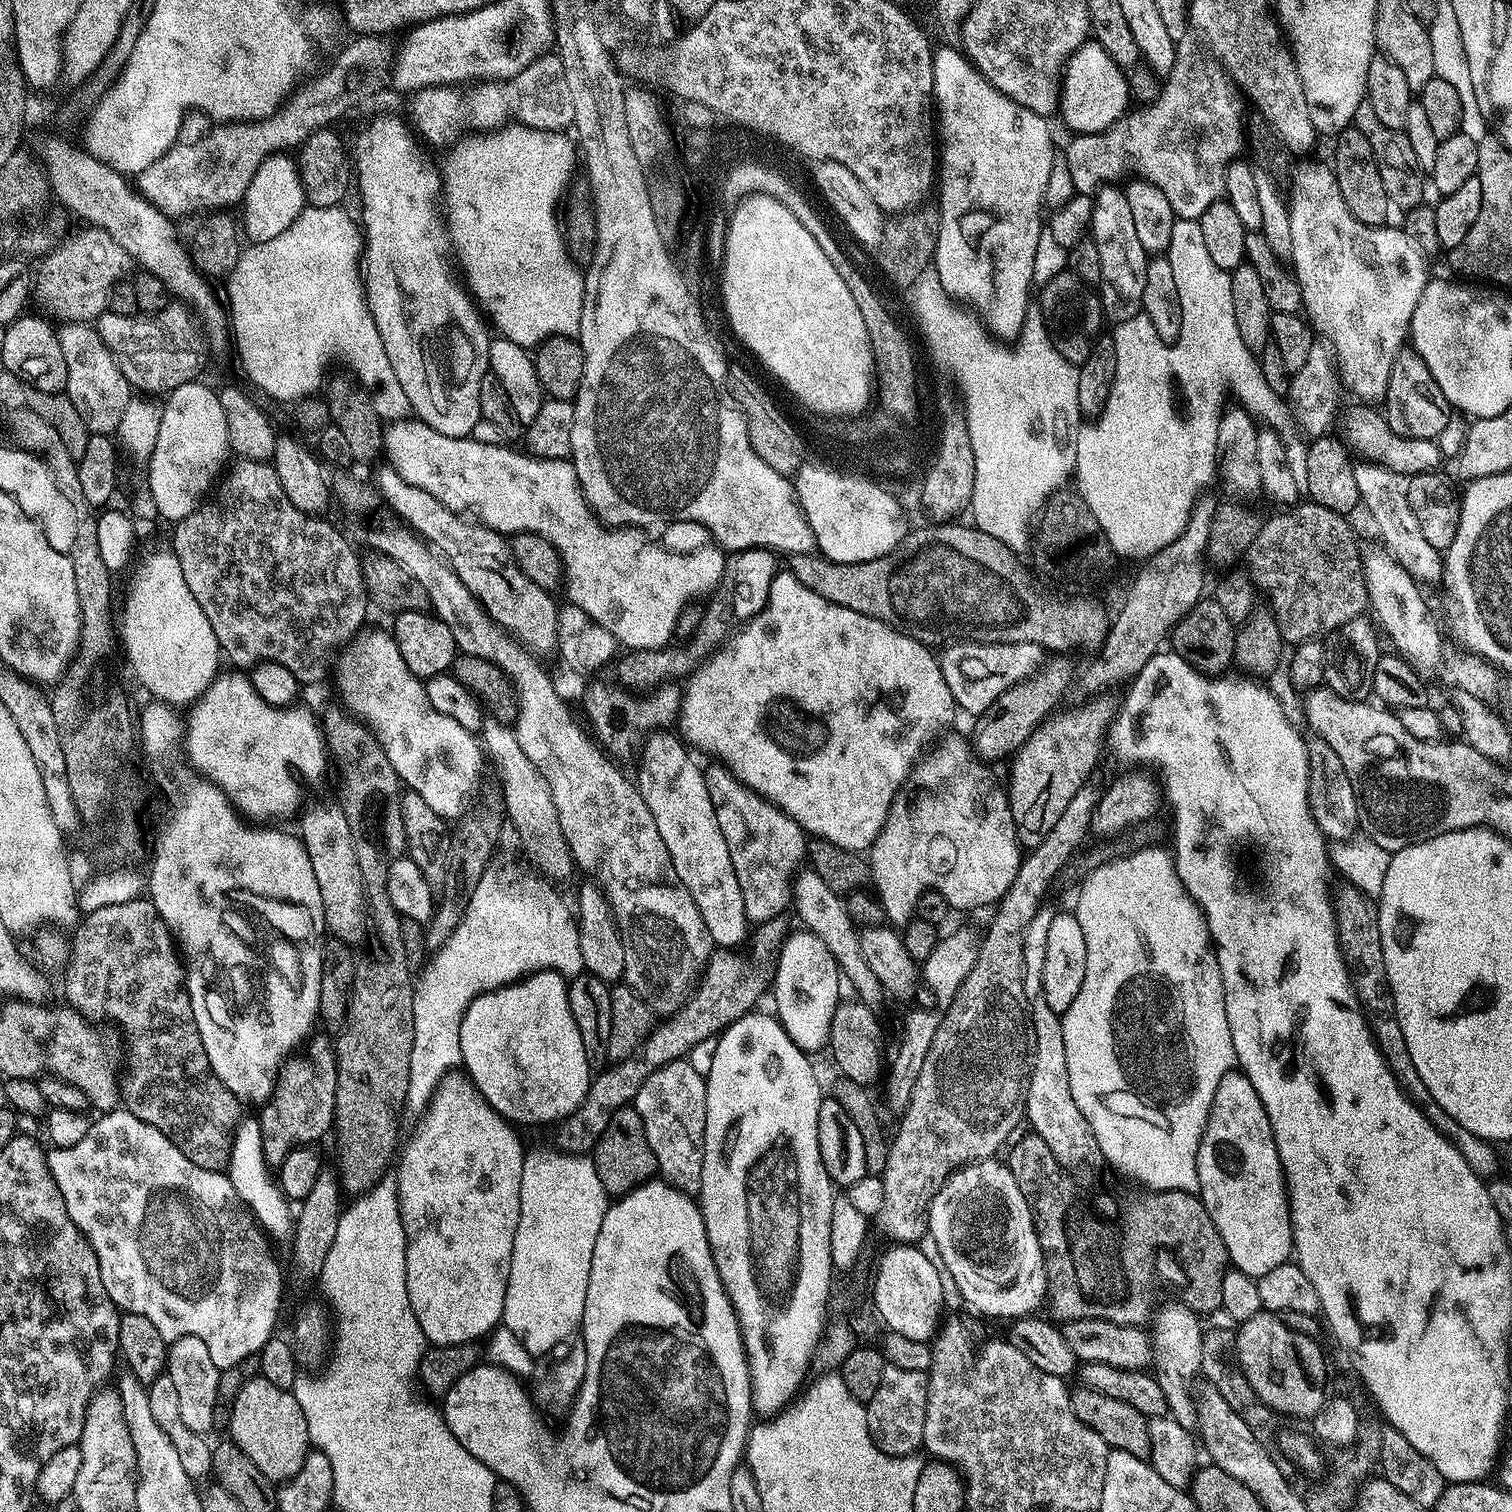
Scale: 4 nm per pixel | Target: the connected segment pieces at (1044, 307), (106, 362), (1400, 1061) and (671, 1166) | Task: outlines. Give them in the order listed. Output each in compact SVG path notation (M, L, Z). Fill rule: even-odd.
M1056 272L1045 282L1038 308L1044 317L1044 325L1048 328L1048 337L1054 342L1058 354L1077 366L1086 362L1097 336L1101 335L1100 320L1105 319L1100 297L1093 285L1082 282L1082 278L1073 272Z
M91 323L65 324L58 335L62 359L66 361L66 395L74 402L74 410L82 414L82 422L86 422L89 433L112 436L122 422L126 406L134 399L132 385Z
M1351 886L1335 889L1334 913L1336 916L1336 941L1340 943L1340 953L1344 965L1348 967L1348 977L1352 980L1352 988L1356 992L1356 1003L1364 1014L1364 1020L1372 1031L1372 1041L1382 1054L1386 1066L1400 1083L1400 1089L1408 1095L1412 1103L1424 1111L1427 1120L1445 1136L1455 1148L1466 1158L1466 1166L1481 1178L1492 1178L1500 1168L1500 1156L1496 1153L1497 1145L1491 1140L1478 1138L1478 1134L1470 1134L1466 1126L1454 1122L1450 1114L1430 1094L1426 1082L1422 1082L1418 1070L1414 1067L1414 1058L1410 1058L1410 1049L1406 1047L1406 1034L1402 1034L1402 1026L1398 1022L1394 994L1388 985L1386 974L1386 958L1382 954L1382 938L1378 926L1380 913L1377 901L1365 896L1363 892ZM1496 1172L1496 1173L1495 1173Z
M681 1058L654 1070L634 1101L636 1113L642 1118L646 1142L654 1150L659 1175L665 1184L671 1184L679 1192L696 1194L702 1186L707 1089L705 1073L694 1070L687 1059Z

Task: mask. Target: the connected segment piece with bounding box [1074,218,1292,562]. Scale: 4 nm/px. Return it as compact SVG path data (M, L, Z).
M1179 218L1176 220L1166 258L1170 262L1170 266L1173 267L1174 283L1177 285L1179 302L1182 304L1182 330L1179 331L1178 339L1169 343L1167 340L1158 338L1158 330L1154 330L1154 326L1150 323L1150 318L1143 314L1121 320L1113 327L1116 329L1111 329L1110 335L1114 342L1114 354L1118 354L1118 370L1114 374L1110 398L1106 398L1106 406L1095 421L1096 428L1090 429L1089 432L1087 429L1086 438L1082 438L1078 442L1076 471L1074 473L1075 491L1079 492L1082 499L1086 502L1086 506L1090 506L1090 510L1094 510L1094 518L1098 518L1098 526L1104 532L1104 539L1111 544L1113 553L1117 557L1129 556L1130 559L1136 560L1135 562L1143 562L1148 557L1158 554L1158 550L1170 546L1170 542L1174 542L1174 538L1178 538L1178 534L1182 534L1182 530L1192 513L1192 507L1196 505L1196 501L1200 499L1202 493L1207 489L1204 487L1212 479L1214 481L1217 479L1216 447L1218 446L1218 424L1226 408L1224 395L1227 394L1228 388L1232 391L1233 398L1236 399L1233 401L1239 407L1243 408L1245 412L1258 414L1258 416L1260 412L1261 417L1259 416L1259 419L1261 421L1264 419L1263 423L1267 427L1274 429L1275 432L1286 432L1286 429L1292 426L1291 413L1285 397L1281 393L1270 390L1266 377L1262 375L1259 359L1253 352L1246 350L1245 343L1239 337L1238 324L1234 317L1234 302L1231 297L1231 273L1211 261L1210 254L1206 249L1206 242L1203 241L1202 228L1199 221Z

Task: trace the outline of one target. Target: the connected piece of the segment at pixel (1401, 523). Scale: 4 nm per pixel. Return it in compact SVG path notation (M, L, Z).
M1360 462L1354 470L1354 482L1358 482L1360 503L1368 507L1370 514L1374 514L1374 519L1378 522L1380 540L1390 555L1421 585L1432 584L1439 576L1441 579L1444 572L1441 549L1430 546L1430 542L1426 542L1421 528L1418 527L1418 518L1414 518L1414 510L1410 510L1405 473L1385 468L1383 464Z

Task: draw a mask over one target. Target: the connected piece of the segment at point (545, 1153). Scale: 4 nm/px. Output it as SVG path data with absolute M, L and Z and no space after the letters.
M548 1148L525 1151L522 1166L520 1217L514 1234L502 1324L521 1339L533 1358L546 1354L550 1346L558 1346L562 1338L573 1335L581 1327L588 1285L592 1282L594 1242L598 1242L598 1230L602 1230L602 1218L610 1203L591 1155L563 1151L551 1152Z

